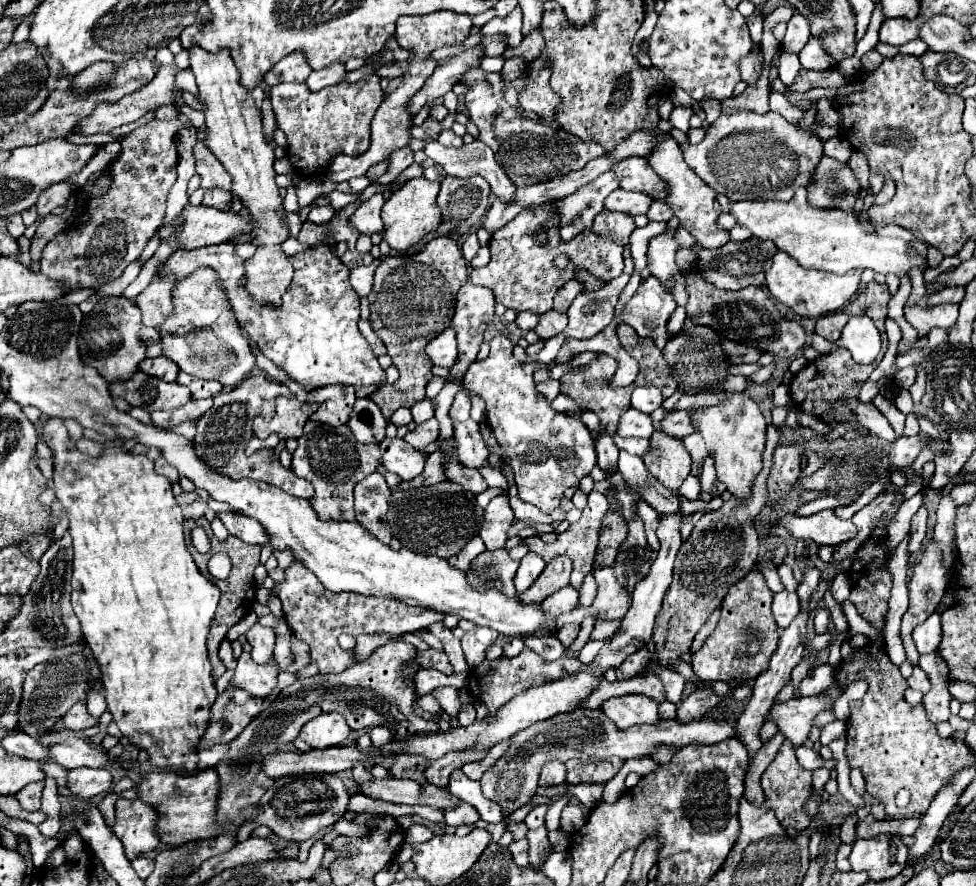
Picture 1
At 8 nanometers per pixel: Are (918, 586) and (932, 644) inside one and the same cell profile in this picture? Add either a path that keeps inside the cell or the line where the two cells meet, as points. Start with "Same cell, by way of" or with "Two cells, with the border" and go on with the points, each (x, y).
Two cells, with the border (921, 655), (918, 652), (918, 649), (916, 648), (912, 636), (914, 628), (916, 626), (919, 626), (920, 624), (923, 624), (936, 611)

